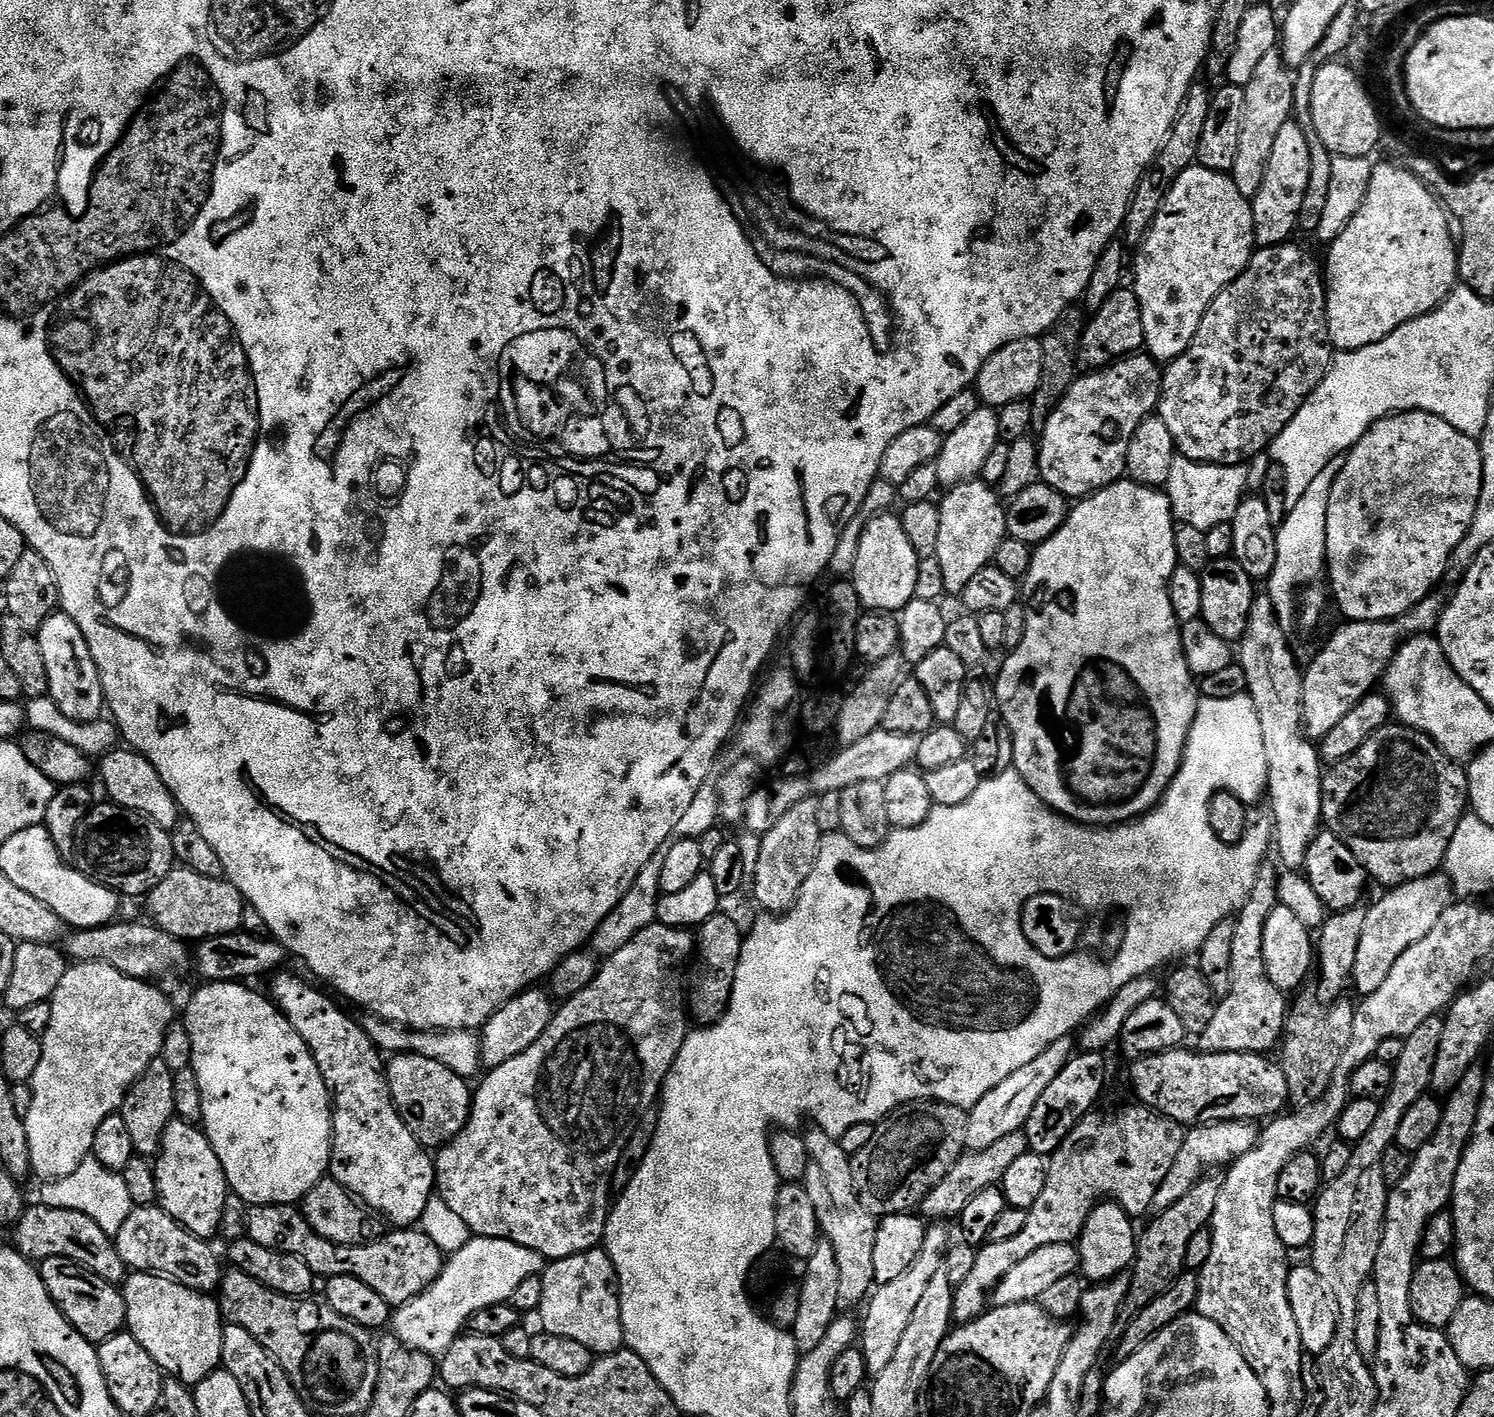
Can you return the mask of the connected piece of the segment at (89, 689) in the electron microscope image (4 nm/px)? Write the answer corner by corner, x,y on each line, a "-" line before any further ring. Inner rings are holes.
58,610
38,629
42,659
46,661
46,678
48,679
48,695
74,722
89,724
101,719
106,708
104,687
100,681
100,671
90,654
90,646
86,646
86,638
82,630
78,630
78,622
70,618
62,610

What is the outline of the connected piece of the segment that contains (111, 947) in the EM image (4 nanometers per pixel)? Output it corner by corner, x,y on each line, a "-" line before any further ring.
113,922
101,928
81,928
73,931
63,941
62,948
73,961
93,960
114,966
135,980
151,981
152,976
164,976
167,972
180,972
190,964
190,948
183,940
176,940
170,934
157,928
151,922
145,924
120,924

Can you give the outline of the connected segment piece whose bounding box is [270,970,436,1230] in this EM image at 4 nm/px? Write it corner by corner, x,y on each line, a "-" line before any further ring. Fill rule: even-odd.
281,971
271,981
273,984
270,996
280,1013
292,1023
294,1030
298,1030
302,1042
306,1042
314,1062
318,1062
318,1070
326,1082
328,1095
332,1097
330,1174
361,1204
383,1216
389,1225
400,1230
411,1229
419,1225
422,1210
426,1210
426,1202
434,1199
436,1166
433,1157
429,1149
420,1145
414,1134
410,1134
406,1122
402,1122
388,1089
386,1064
382,1059
382,1053
374,1041
365,1034
363,1023
359,1019
351,1020
331,1000
333,997
327,991
319,992
314,985
304,984
302,977
288,971

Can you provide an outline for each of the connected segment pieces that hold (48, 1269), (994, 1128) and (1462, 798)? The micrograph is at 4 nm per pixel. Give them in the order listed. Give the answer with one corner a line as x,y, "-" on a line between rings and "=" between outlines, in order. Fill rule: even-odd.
46,1258
39,1261
38,1271
50,1298
58,1310
94,1346
116,1336
126,1328
126,1302
119,1287
66,1258
=
1068,1038
1054,1042
1042,1054
1038,1054
1034,1062
1026,1062
1026,1066
1022,1066
1022,1070
1014,1070
1006,1082
998,1082
998,1086
994,1086
986,1098
982,1098
970,1109
966,1126
967,1151
986,1150
986,1146
1006,1138
1006,1134
1014,1134
1023,1129
1038,1098
1042,1098
1042,1090
1046,1090
1046,1086
1050,1086
1050,1082
1054,1082
1054,1078
1058,1078
1058,1074
1062,1074
1068,1064
1074,1052
1071,1043
1073,1041
=
1389,722
1374,734
1370,734
1370,738
1366,738
1366,742
1362,742
1362,746
1358,746
1358,750
1354,750
1354,754
1350,754
1350,758
1339,760
1337,764
1331,765
1322,776
1322,810
1320,814
1323,827
1327,831
1333,832
1338,838
1342,838
1342,842
1346,842
1346,846
1350,846
1350,854
1354,854
1354,858
1358,858
1358,862
1373,881
1377,880
1378,883
1384,884
1383,886
1388,888
1396,888
1411,880
1421,880
1423,876
1433,875
1437,871
1435,868
1439,869
1443,865
1444,856
1458,830
1460,819
1466,815
1469,808
1467,771
1457,761
1451,760
1429,736
1399,722

